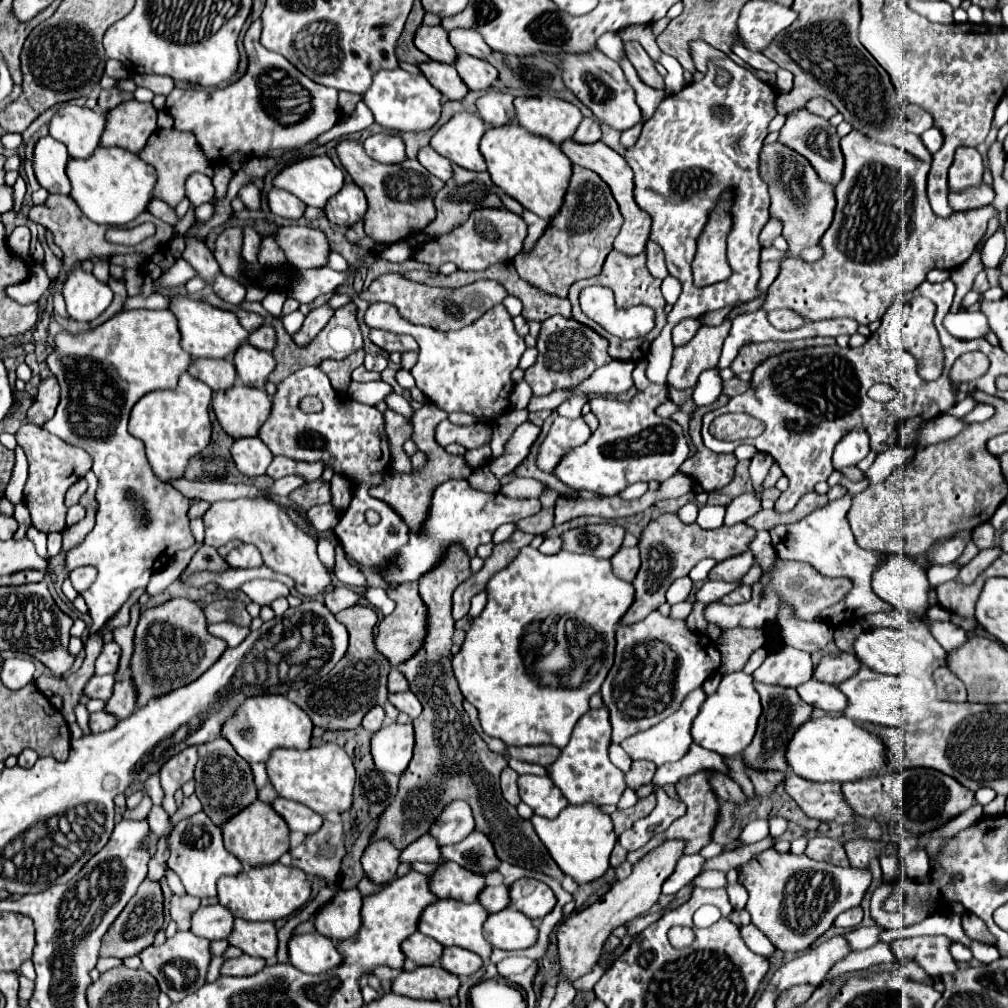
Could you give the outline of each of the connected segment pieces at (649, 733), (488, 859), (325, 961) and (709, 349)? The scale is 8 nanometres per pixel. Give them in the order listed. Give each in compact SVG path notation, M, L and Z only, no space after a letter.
M701 688L693 690L693 692L685 698L685 702L681 704L681 708L679 708L673 716L665 718L663 722L659 722L657 726L645 730L645 732L637 732L637 734L625 738L625 740L621 742L621 748L631 756L631 760L649 760L649 762L655 762L657 766L667 764L667 762L677 762L677 760L681 760L681 758L689 752L689 746L691 746L691 742L693 742L689 728L693 726L693 720L695 720L695 716L697 716L697 712L701 710L701 704L703 704L703 702L705 702L705 692L703 692Z
M481 832L469 834L459 844L443 846L441 856L445 860L453 860L453 862L477 872L477 874L487 874L487 872L495 870L497 864L499 864L489 838Z
M303 934L291 936L289 960L305 974L321 974L341 966L343 956L337 952L335 944L329 938L321 934Z
M725 320L721 326L703 324L687 344L675 348L667 384L677 390L693 388L703 370L717 366L723 340L727 338L729 328L731 328L729 320Z

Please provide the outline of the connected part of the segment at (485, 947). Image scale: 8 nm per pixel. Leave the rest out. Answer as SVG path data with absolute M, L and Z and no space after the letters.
M447 898L447 900L439 900L439 902L425 908L425 912L419 920L419 932L435 938L443 946L459 946L459 948L471 950L471 952L479 954L489 964L493 946L483 936L483 924L487 918L489 918L489 912L485 912L485 908L481 908L481 904L477 904L477 902L465 904L465 902Z

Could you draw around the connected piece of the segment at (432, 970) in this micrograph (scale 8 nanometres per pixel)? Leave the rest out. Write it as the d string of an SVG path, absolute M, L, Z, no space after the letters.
M417 966L413 970L403 970L393 980L393 992L405 994L409 998L421 1000L441 1000L457 996L461 980L451 972L445 972L441 966Z

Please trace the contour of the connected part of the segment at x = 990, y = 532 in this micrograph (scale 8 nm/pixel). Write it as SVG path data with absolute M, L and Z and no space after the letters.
M990 522L983 523L973 530L972 540L980 550L995 546L995 528Z

